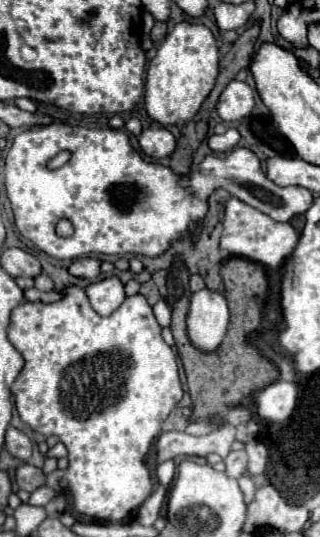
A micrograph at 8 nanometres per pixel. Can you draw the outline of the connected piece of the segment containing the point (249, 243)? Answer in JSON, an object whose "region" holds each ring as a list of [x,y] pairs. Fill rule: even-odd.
{"region":[[[230,197],[230,201],[226,203],[224,229],[220,239],[220,249],[226,253],[226,257],[244,257],[244,259],[276,269],[292,255],[296,243],[298,243],[298,233],[294,231],[290,223],[274,221],[272,217],[264,215],[262,211],[250,207],[248,203],[236,197]]]}

